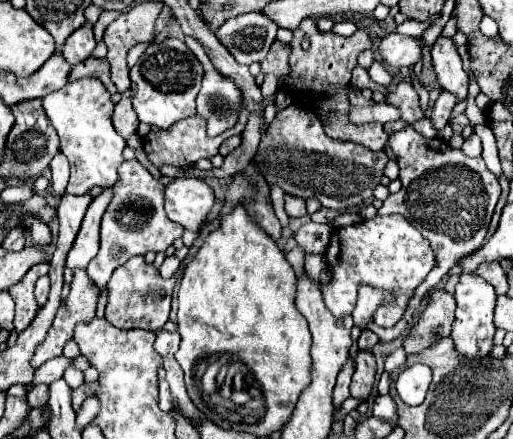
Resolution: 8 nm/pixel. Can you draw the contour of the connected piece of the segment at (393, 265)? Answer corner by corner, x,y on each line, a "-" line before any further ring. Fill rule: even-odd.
377,215
359,225
339,227
331,235
325,259
333,277
331,283
323,285
323,297
327,309
335,317
351,315
357,303
357,291
363,283
379,289
389,289
395,295
391,303
385,303
379,309
377,325
381,327
393,327
403,317
403,311
415,287
427,277
427,273
435,265
435,255
429,247
429,241
401,215

